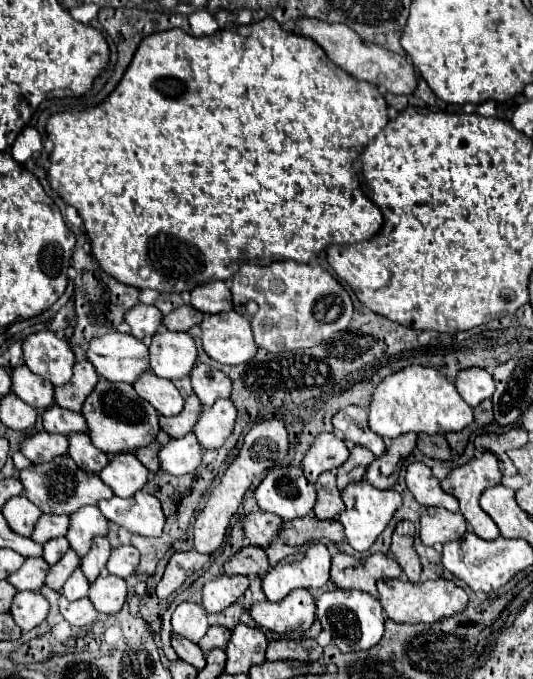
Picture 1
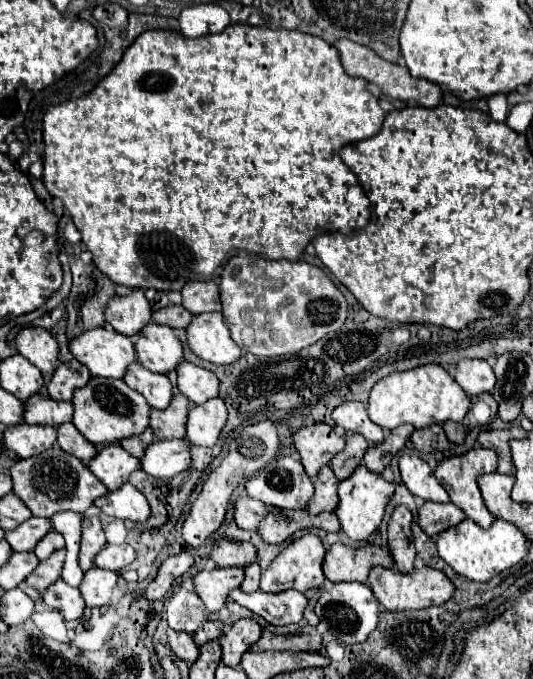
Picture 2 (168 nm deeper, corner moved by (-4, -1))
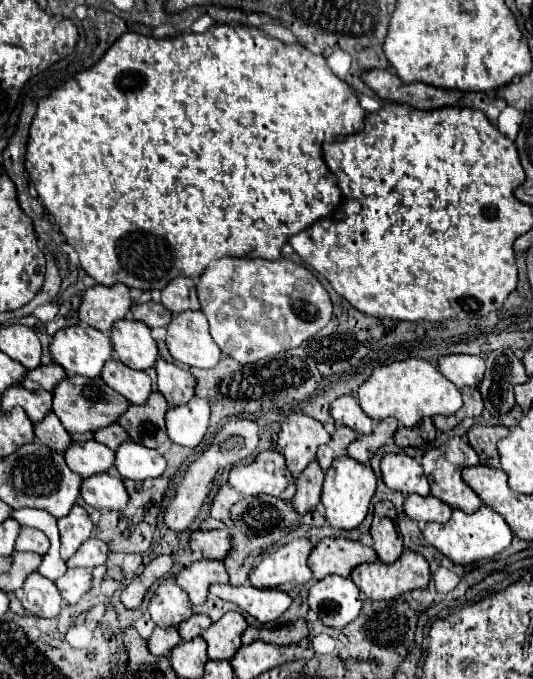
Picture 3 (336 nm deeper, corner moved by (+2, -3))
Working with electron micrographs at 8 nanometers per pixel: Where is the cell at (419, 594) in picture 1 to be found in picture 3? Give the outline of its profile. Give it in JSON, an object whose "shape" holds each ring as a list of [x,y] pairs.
{"shape":[[[404,553],[400,557],[400,561],[396,561],[394,565],[384,565],[382,561],[374,561],[374,563],[362,563],[352,571],[352,581],[360,587],[360,591],[366,595],[366,599],[370,601],[394,601],[396,597],[414,591],[414,589],[426,589],[430,583],[430,567],[428,561],[418,555],[418,553]]]}

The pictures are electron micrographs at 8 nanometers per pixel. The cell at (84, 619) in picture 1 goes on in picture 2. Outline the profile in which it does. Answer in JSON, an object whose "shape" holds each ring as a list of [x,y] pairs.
{"shape":[[[58,579],[56,583],[52,583],[44,593],[42,593],[42,601],[56,609],[64,619],[72,621],[72,619],[80,619],[84,613],[84,601],[80,597],[80,591],[76,587],[70,587],[68,583],[64,583],[62,579]]]}

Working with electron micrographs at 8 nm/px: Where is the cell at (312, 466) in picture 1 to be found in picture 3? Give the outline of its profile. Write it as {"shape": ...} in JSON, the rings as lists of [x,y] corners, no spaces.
{"shape":[[[302,413],[290,415],[280,429],[278,447],[286,457],[286,465],[290,473],[300,475],[308,463],[316,459],[316,451],[320,445],[328,443],[332,437],[324,429],[324,425],[312,417]]]}

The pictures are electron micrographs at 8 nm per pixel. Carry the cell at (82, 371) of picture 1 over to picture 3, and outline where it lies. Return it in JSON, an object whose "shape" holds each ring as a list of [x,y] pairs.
{"shape":[[[52,363],[52,365],[40,365],[40,367],[32,369],[32,371],[28,371],[28,377],[24,379],[22,387],[30,389],[30,391],[44,389],[44,391],[52,393],[54,387],[60,381],[64,381],[64,379],[66,379],[66,371],[60,365],[56,365],[56,363]]]}

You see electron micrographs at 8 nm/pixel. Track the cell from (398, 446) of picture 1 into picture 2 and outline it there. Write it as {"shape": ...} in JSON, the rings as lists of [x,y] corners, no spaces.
{"shape":[[[410,425],[396,427],[394,431],[390,431],[390,435],[382,443],[368,447],[366,455],[362,457],[362,463],[374,473],[382,473],[384,467],[388,467],[390,459],[406,445],[412,431],[414,431],[414,427],[410,427]]]}

